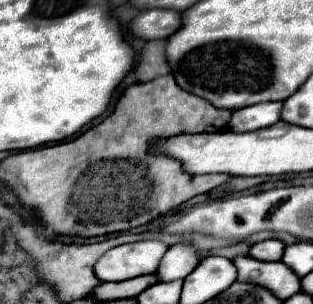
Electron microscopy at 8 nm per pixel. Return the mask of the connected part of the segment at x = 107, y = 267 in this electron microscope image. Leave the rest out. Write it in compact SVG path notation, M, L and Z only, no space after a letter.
M139 240L133 244L115 246L97 260L95 274L103 282L121 282L131 276L139 276L127 272L155 274L165 252L167 244L161 240Z

